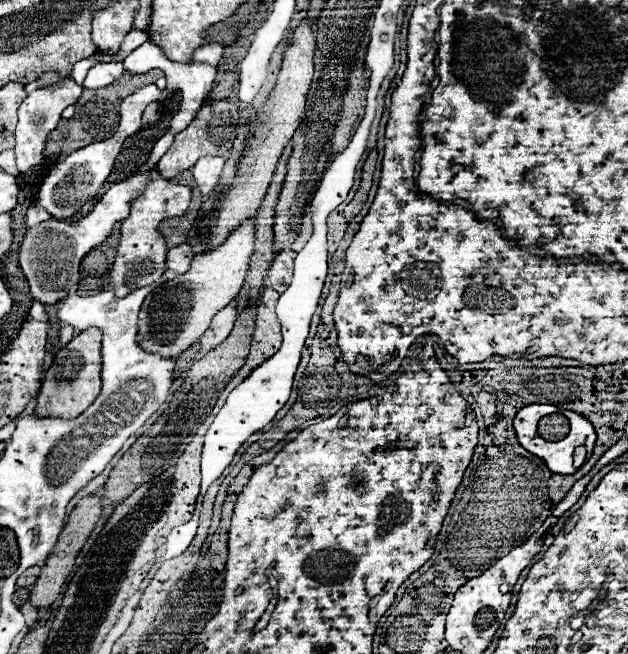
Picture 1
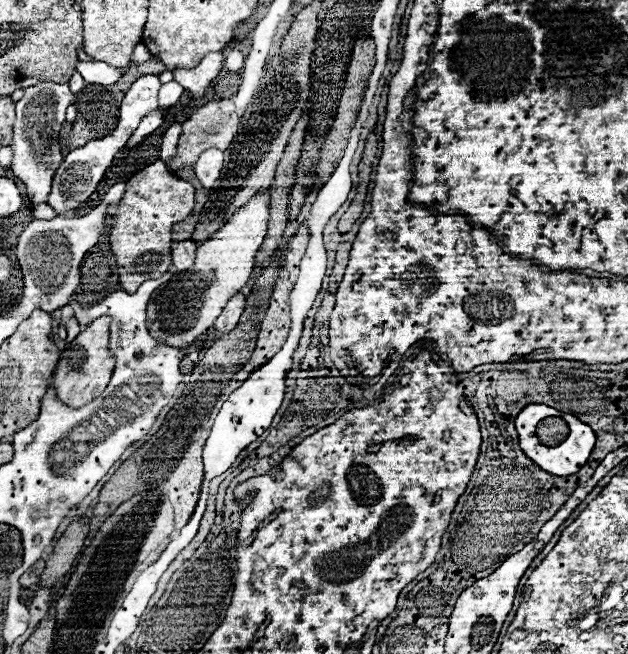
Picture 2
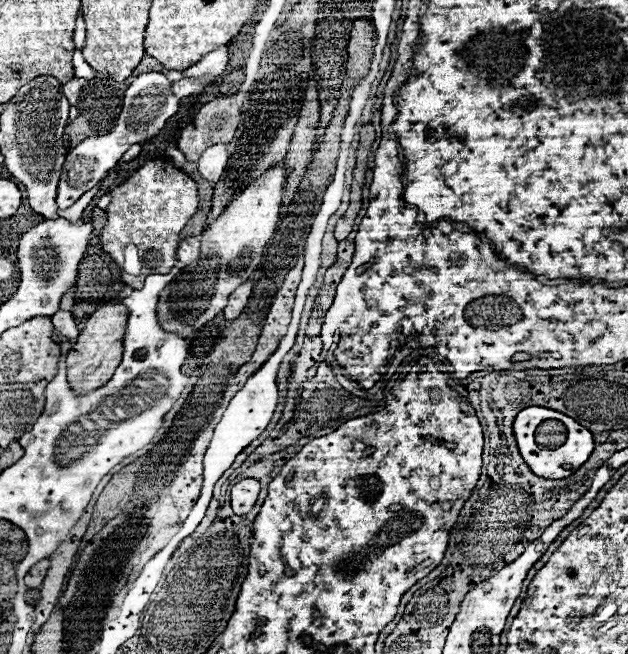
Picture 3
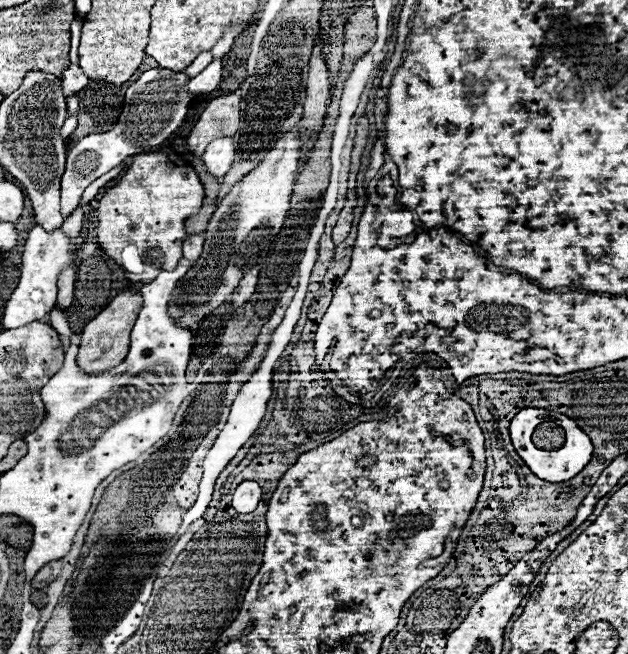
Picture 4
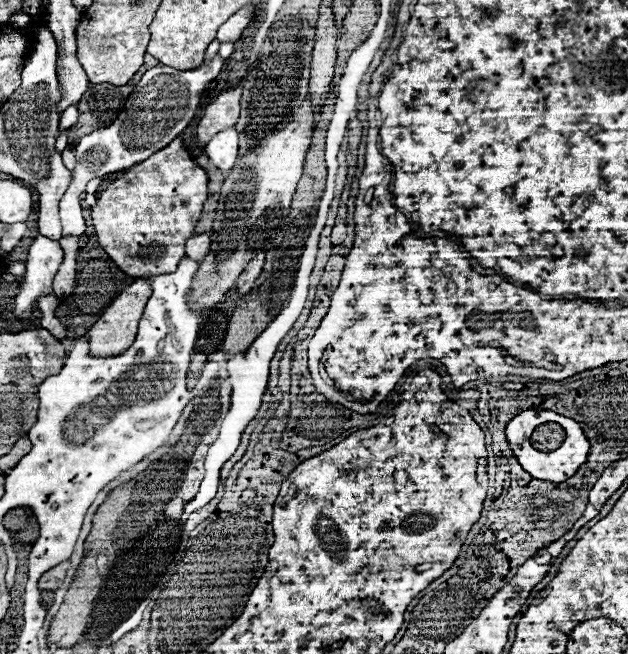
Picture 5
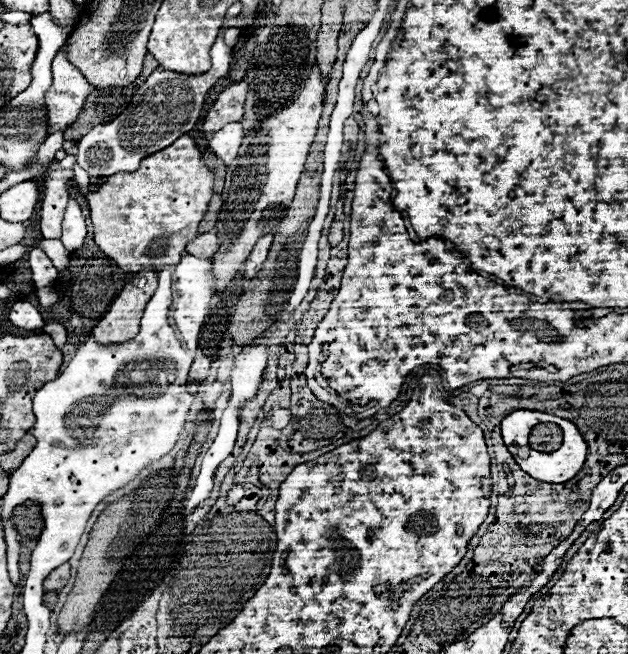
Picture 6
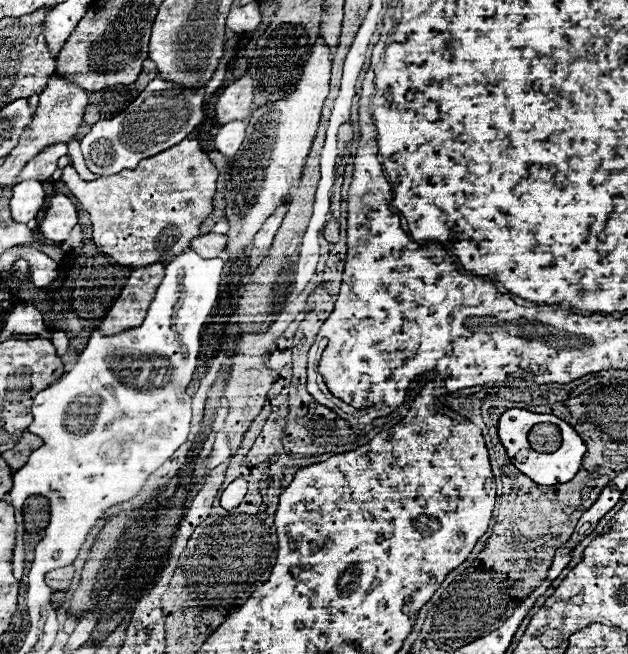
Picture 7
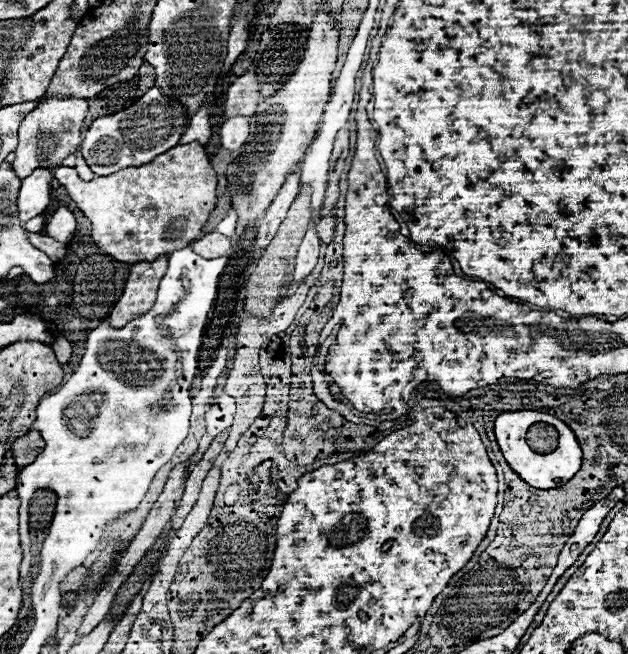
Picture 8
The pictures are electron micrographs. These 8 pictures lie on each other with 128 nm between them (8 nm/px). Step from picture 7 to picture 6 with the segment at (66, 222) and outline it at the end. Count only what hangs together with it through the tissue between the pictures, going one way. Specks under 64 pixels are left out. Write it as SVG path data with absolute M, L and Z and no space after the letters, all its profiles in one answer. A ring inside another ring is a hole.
M52 160L44 172L44 200L40 210L40 230L44 238L60 238L60 224L68 204L68 186L74 178L72 170L60 168L60 162Z

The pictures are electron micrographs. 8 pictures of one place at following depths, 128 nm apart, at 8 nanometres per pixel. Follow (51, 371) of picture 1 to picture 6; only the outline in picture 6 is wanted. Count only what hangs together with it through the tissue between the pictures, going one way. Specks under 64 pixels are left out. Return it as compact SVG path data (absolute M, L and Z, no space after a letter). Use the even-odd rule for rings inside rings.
M140 270L110 304L110 310L104 314L104 318L92 328L94 340L98 344L122 344L132 340L140 330L144 306L156 292L156 286L156 272Z

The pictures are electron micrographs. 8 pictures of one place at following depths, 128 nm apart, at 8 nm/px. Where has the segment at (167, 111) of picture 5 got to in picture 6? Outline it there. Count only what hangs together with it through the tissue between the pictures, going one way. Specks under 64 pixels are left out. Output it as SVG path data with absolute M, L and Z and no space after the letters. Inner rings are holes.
M222 36L214 44L212 66L206 74L180 74L172 70L154 70L146 82L136 90L128 108L108 124L94 126L86 136L78 140L78 164L90 176L112 176L118 172L134 172L140 160L164 150L176 138L190 132L202 112L204 98L218 78L230 70L232 50L222 42ZM70 200L70 204L66 206L66 214L62 220L62 244L66 246L68 252L74 252L78 248L82 248L86 238L86 224L84 224L84 216L80 206Z

